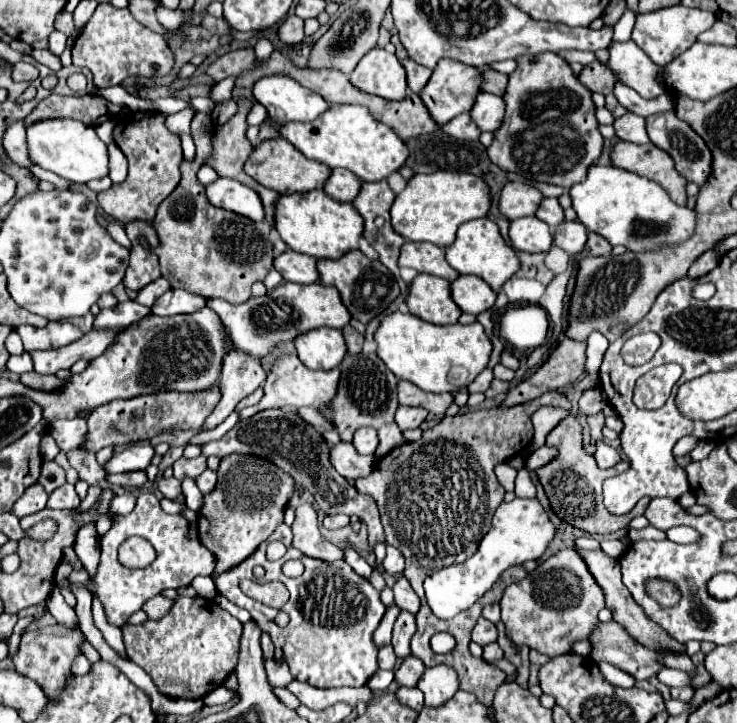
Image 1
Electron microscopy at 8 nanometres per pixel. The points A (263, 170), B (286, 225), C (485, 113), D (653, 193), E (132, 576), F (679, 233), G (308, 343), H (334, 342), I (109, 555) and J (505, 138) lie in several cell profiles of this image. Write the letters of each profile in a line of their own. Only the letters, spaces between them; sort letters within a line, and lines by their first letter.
A
B
C
D F
E I
G H
J

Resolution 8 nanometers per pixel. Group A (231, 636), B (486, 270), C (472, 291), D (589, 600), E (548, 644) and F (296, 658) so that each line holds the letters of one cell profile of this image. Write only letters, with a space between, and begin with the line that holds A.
A
B
C
D E
F

